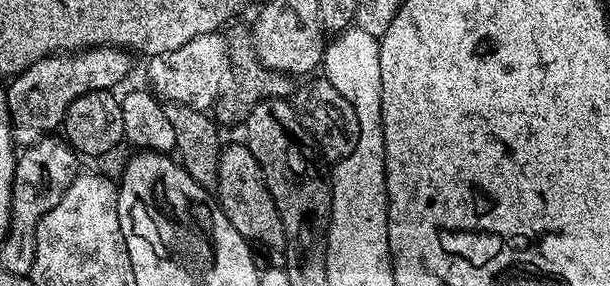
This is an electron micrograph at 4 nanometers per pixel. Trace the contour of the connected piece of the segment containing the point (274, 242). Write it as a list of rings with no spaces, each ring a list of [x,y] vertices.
[[[229,144],[220,150],[217,202],[243,239],[268,249],[286,248],[287,238],[277,205],[265,185],[257,157],[244,144]]]

